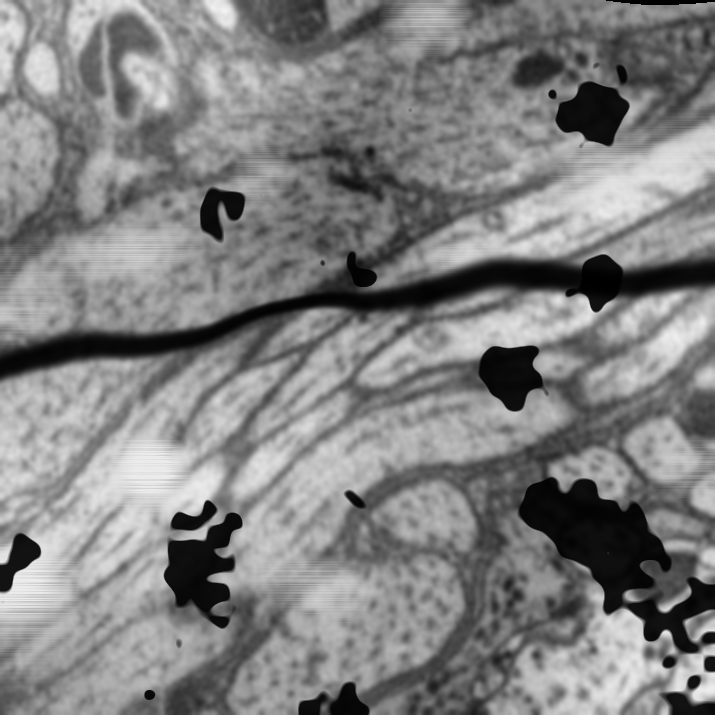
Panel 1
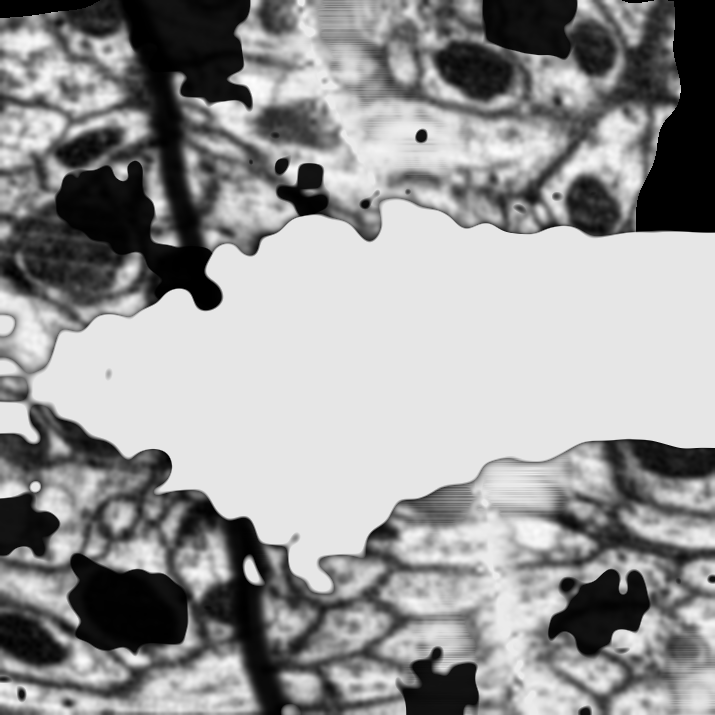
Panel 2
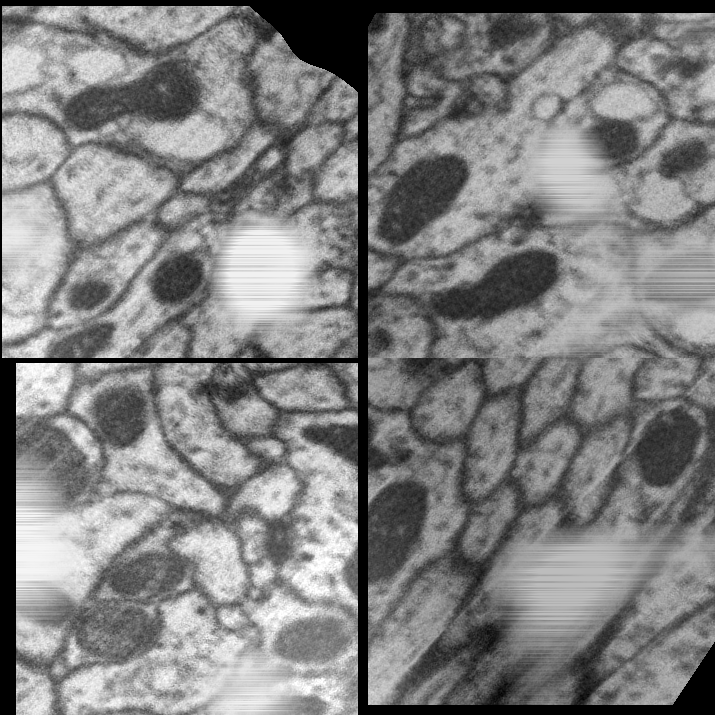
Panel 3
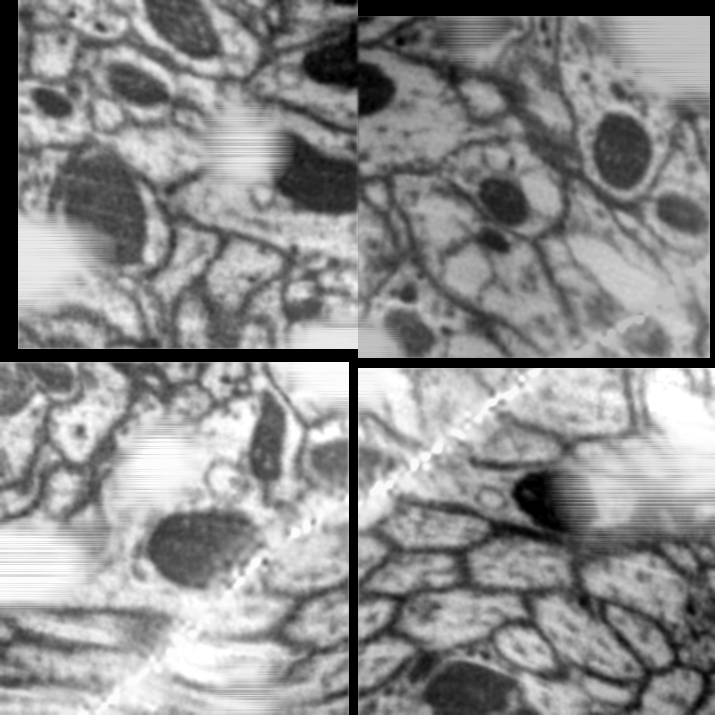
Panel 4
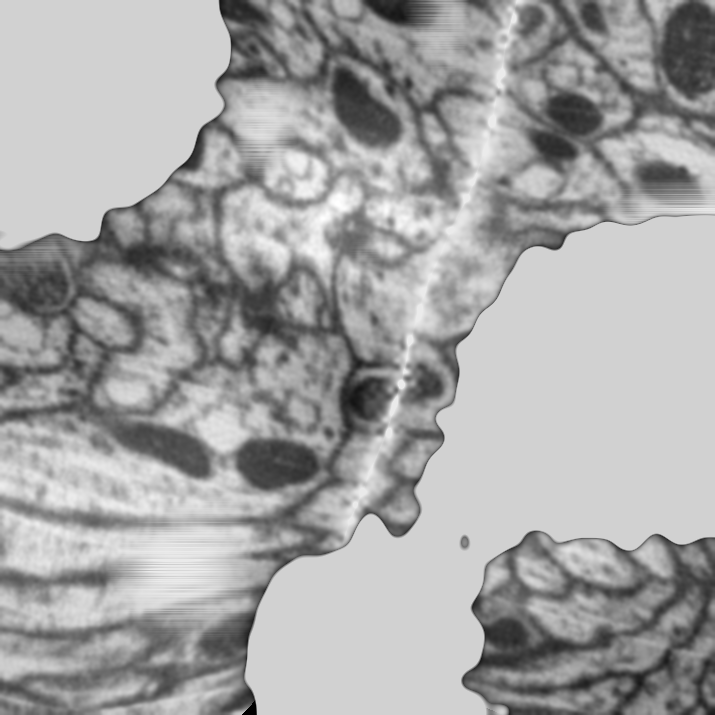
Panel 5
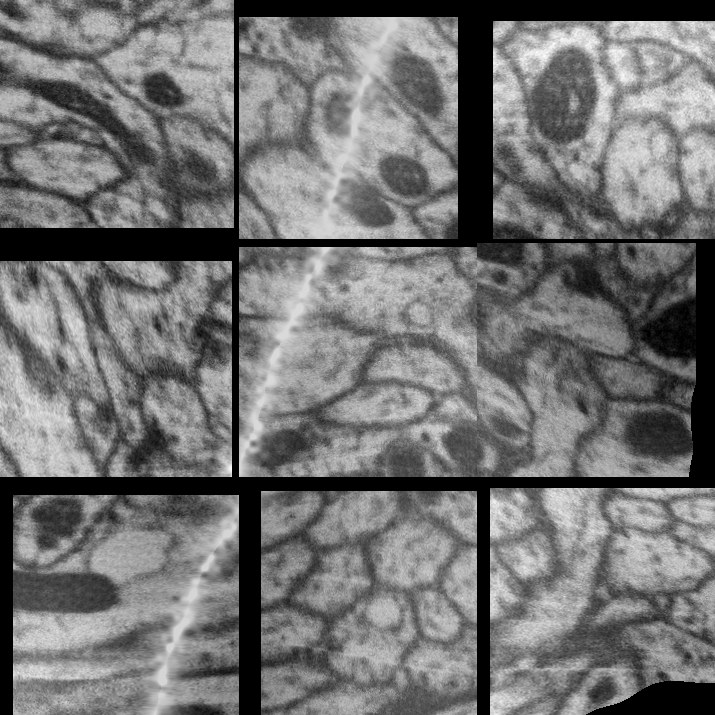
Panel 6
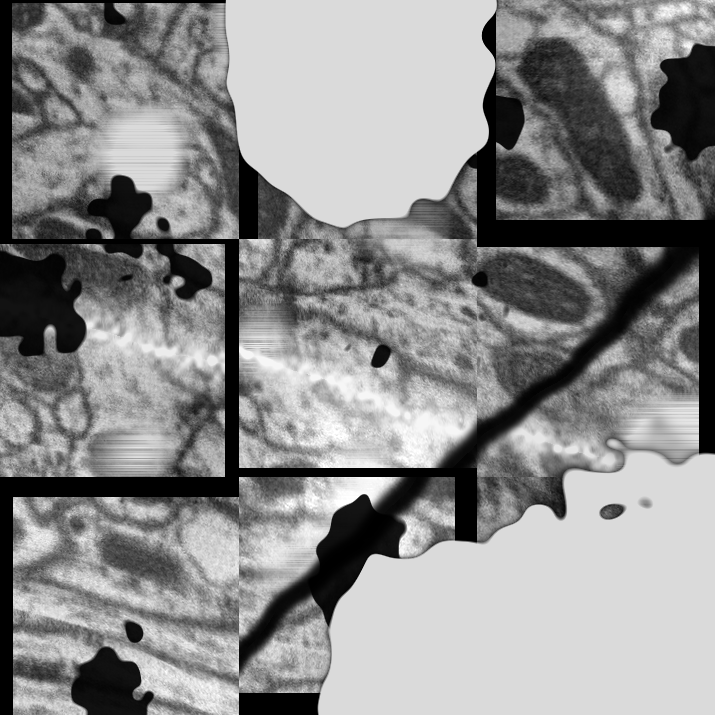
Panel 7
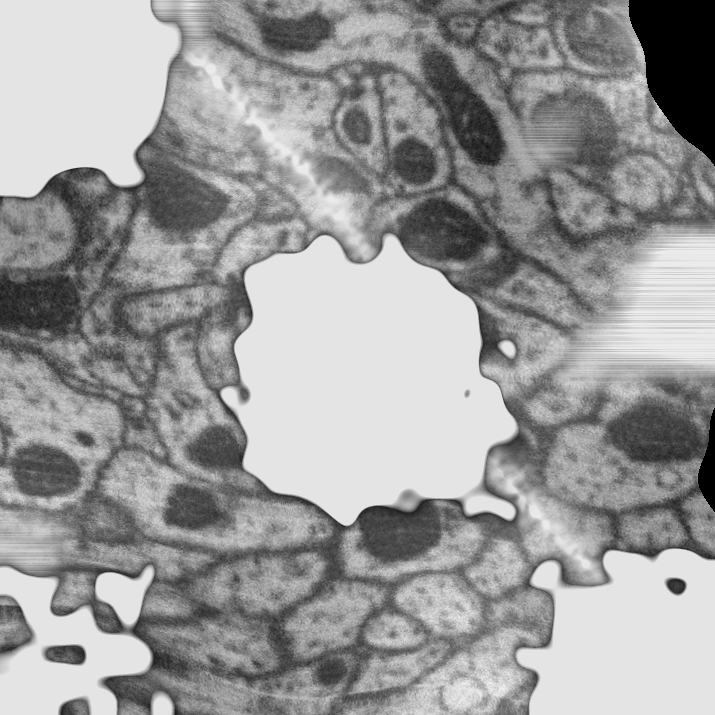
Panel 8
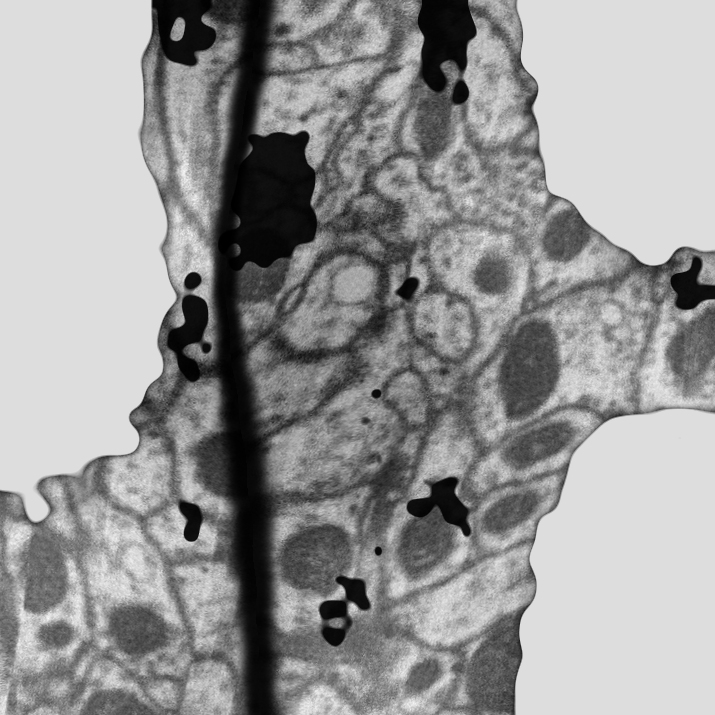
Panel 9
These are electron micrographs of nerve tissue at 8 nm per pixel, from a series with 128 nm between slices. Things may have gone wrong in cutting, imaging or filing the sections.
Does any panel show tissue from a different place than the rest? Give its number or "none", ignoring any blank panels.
1

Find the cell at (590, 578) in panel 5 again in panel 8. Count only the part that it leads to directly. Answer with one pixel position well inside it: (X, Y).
(450, 609)

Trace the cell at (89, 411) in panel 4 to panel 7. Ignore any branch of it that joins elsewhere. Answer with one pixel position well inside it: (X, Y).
(73, 415)

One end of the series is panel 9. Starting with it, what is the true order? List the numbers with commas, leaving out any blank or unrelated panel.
9, 8, 7, 6, 5, 4, 3, 2

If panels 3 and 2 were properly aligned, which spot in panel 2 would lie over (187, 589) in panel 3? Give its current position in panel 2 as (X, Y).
(102, 465)

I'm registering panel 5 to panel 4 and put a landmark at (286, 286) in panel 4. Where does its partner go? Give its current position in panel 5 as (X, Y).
(339, 216)

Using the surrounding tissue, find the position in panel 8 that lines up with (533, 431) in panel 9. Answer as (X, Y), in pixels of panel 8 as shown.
(350, 158)

